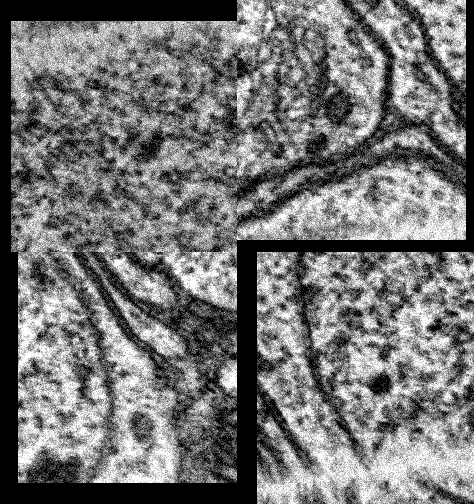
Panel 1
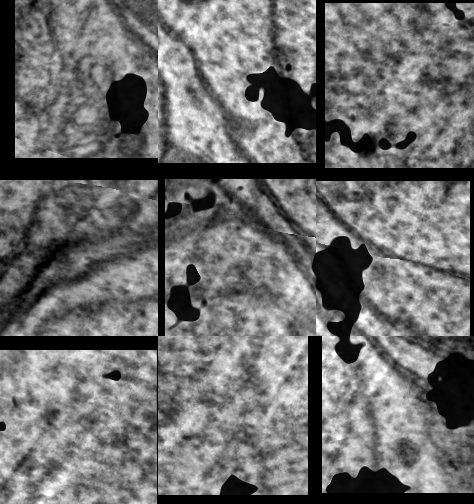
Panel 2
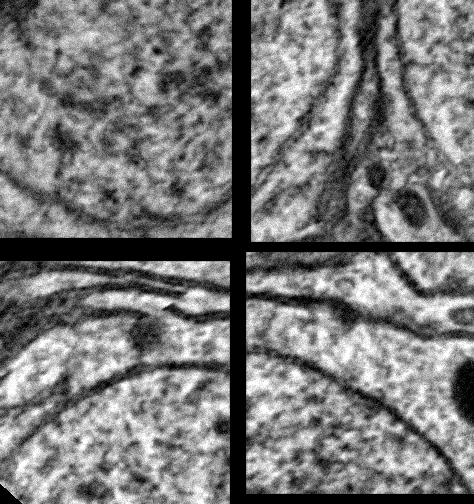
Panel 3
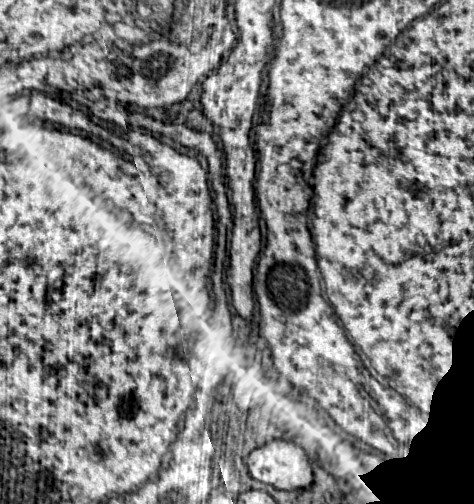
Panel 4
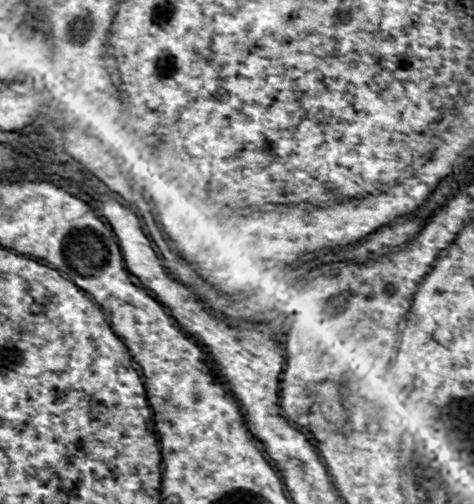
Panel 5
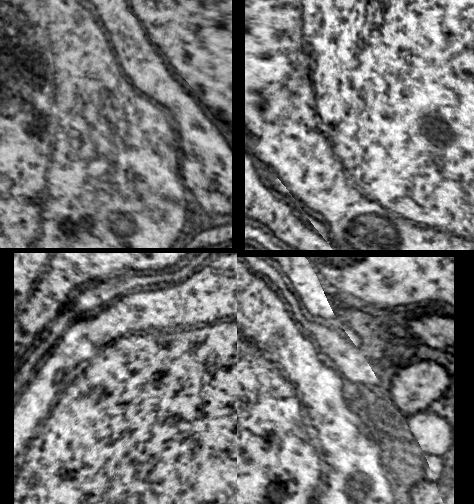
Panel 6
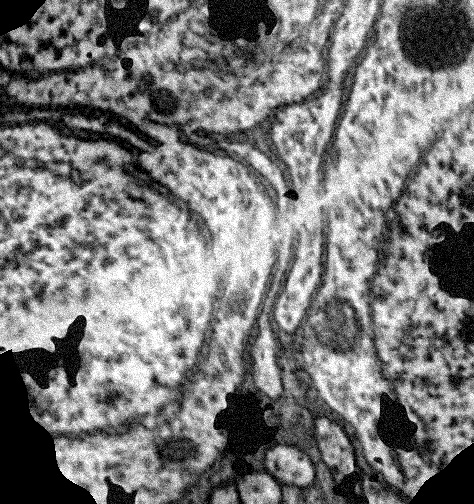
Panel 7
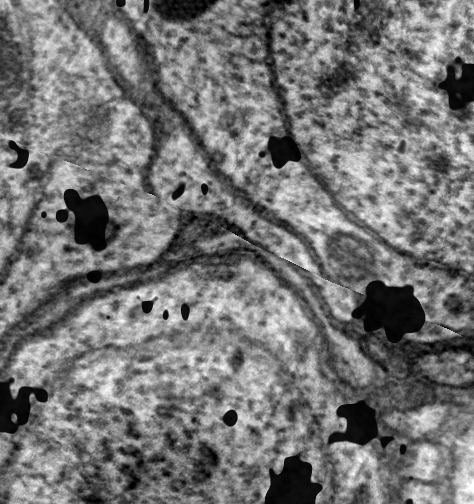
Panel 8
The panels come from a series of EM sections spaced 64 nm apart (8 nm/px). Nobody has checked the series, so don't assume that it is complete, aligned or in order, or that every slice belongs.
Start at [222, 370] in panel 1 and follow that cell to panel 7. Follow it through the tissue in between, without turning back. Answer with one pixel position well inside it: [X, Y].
[287, 465]

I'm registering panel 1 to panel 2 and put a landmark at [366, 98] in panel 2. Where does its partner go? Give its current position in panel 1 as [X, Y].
[380, 337]

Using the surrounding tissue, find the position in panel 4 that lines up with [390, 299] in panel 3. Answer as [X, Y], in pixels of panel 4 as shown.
[248, 69]

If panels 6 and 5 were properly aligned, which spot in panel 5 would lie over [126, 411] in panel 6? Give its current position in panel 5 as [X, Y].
[352, 113]

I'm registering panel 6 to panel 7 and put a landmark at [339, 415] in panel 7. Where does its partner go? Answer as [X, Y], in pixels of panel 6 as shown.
[412, 301]

